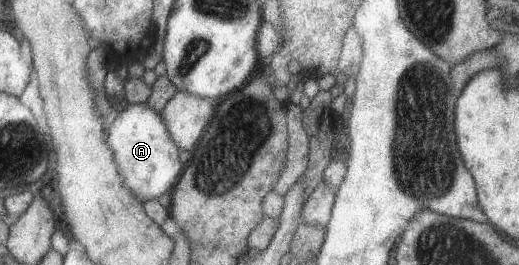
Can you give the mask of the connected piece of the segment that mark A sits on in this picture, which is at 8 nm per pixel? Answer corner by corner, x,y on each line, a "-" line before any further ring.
128,103
110,117
109,126
108,142
124,185
138,196
142,204
153,198
157,200
163,192
170,192
183,166
161,115
145,103

